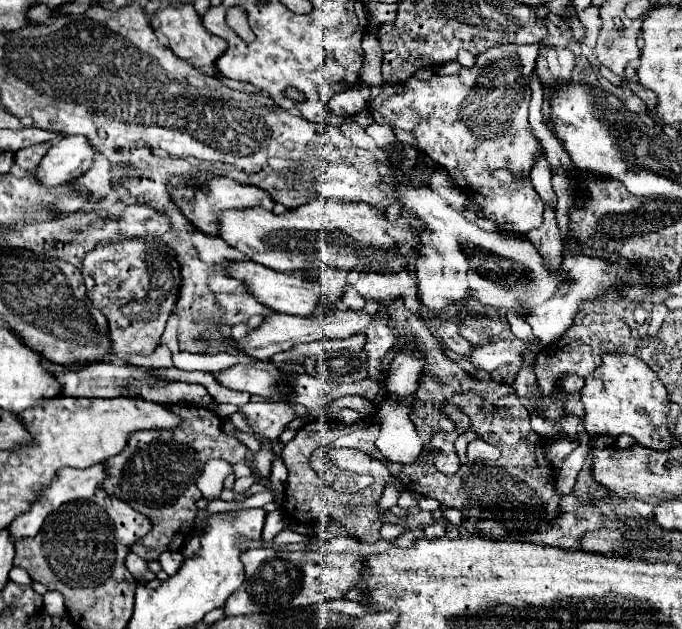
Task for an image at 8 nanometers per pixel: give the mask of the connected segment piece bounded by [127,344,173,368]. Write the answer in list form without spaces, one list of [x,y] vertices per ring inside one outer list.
[[[161,344],[150,355],[130,354],[127,361],[129,364],[153,368],[170,368],[173,366],[172,354],[167,346]]]

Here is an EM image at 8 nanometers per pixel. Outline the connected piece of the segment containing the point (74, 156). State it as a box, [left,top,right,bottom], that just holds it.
[36,136,96,186]

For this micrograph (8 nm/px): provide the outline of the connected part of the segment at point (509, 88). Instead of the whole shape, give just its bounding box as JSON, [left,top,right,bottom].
[370,44,544,234]

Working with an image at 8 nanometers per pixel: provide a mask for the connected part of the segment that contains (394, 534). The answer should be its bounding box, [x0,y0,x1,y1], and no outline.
[380,524,404,542]

